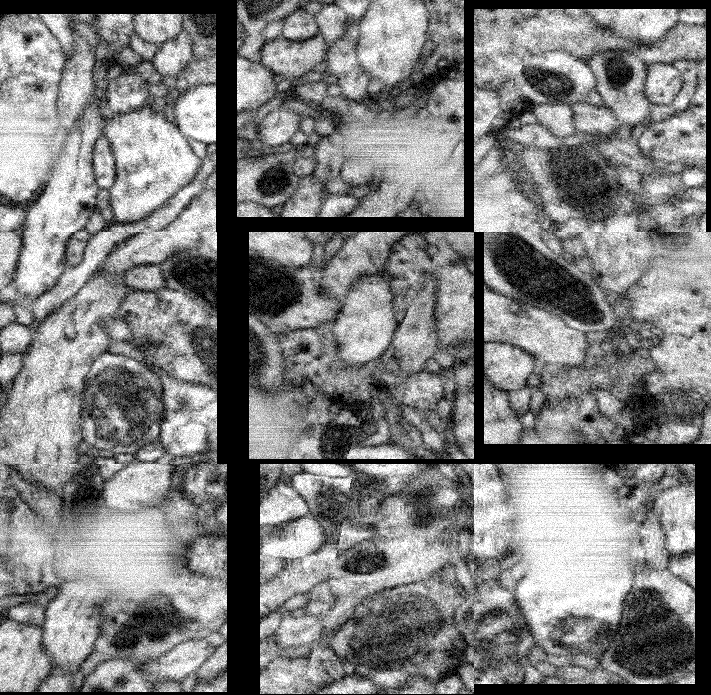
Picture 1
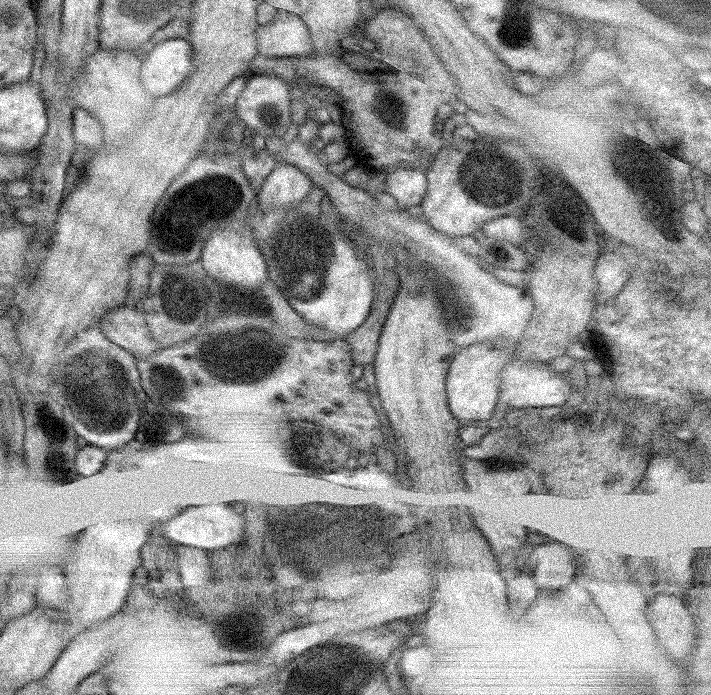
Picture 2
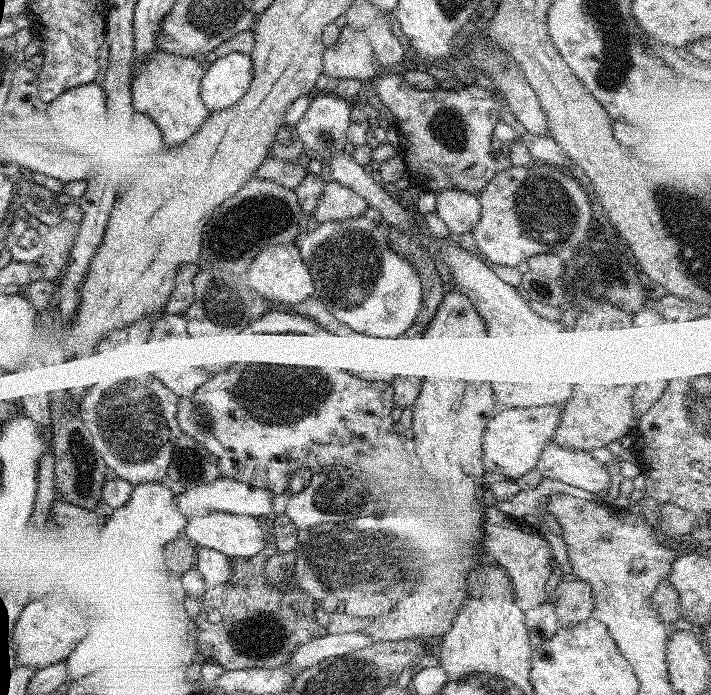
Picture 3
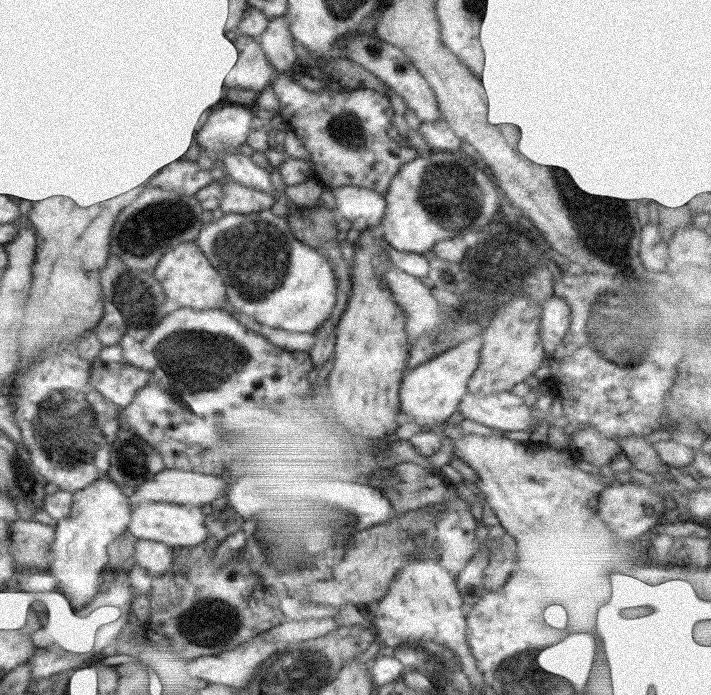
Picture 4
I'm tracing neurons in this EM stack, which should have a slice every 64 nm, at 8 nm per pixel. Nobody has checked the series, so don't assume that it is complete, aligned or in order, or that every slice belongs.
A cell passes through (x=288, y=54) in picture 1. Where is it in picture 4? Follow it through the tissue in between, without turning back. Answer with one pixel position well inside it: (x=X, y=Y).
(x=248, y=69)

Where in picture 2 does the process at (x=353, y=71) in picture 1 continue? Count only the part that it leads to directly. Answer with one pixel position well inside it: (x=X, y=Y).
(x=323, y=36)

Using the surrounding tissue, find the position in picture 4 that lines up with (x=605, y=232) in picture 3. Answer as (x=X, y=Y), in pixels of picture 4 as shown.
(x=510, y=212)

